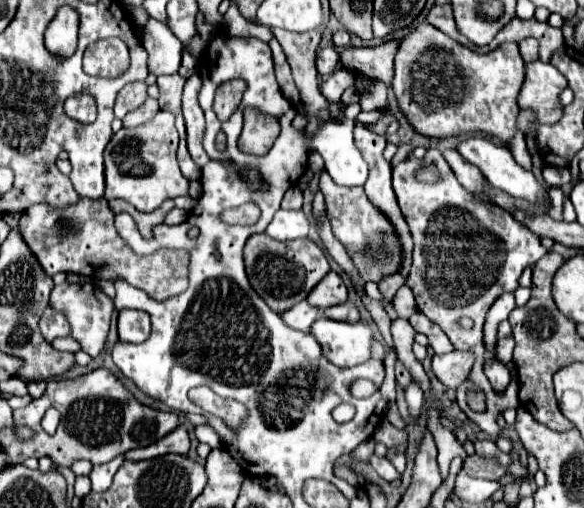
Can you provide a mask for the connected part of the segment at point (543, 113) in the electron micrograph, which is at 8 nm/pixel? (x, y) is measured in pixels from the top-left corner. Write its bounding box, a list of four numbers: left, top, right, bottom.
[518,60,568,154]

